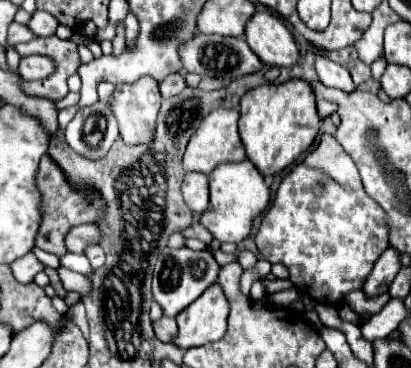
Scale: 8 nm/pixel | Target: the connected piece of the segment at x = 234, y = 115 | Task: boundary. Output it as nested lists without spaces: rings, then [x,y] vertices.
[[[214,109],[210,111],[200,127],[194,131],[194,135],[188,141],[186,153],[184,153],[184,171],[186,173],[212,173],[212,169],[216,169],[216,165],[220,163],[232,163],[232,161],[244,161],[246,153],[244,153],[244,145],[238,137],[238,111],[236,109]]]

